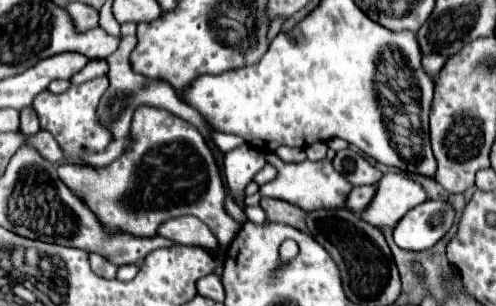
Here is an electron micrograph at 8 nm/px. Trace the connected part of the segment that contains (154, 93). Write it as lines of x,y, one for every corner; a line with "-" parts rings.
122,37
120,41
120,47
106,59
108,61
108,77
110,77
110,87
106,89
104,97
100,99
100,105
98,105
98,115
100,115
100,121
112,131
112,137
114,141
110,143
110,147
104,151
104,153
98,153
98,155
90,155
90,157
84,157
90,165
96,165
96,167
104,167
104,165
110,165
110,161
118,159
120,155
126,153
126,149
130,147
132,141
130,137
130,123
132,123
132,113
138,105
142,103
148,103
148,105
154,105
154,107
162,107
162,109
168,109
172,111
174,115
186,119
188,123
192,123
196,129
200,129
200,133
208,137
208,131
206,131
206,121
204,117
200,117
200,113
196,109
192,109
190,105
182,103
176,95
176,91
172,89
172,85
168,85
166,81
156,81
156,79
150,79
150,77
140,77
140,73
132,73
132,63
128,61
132,49
136,47
136,37

